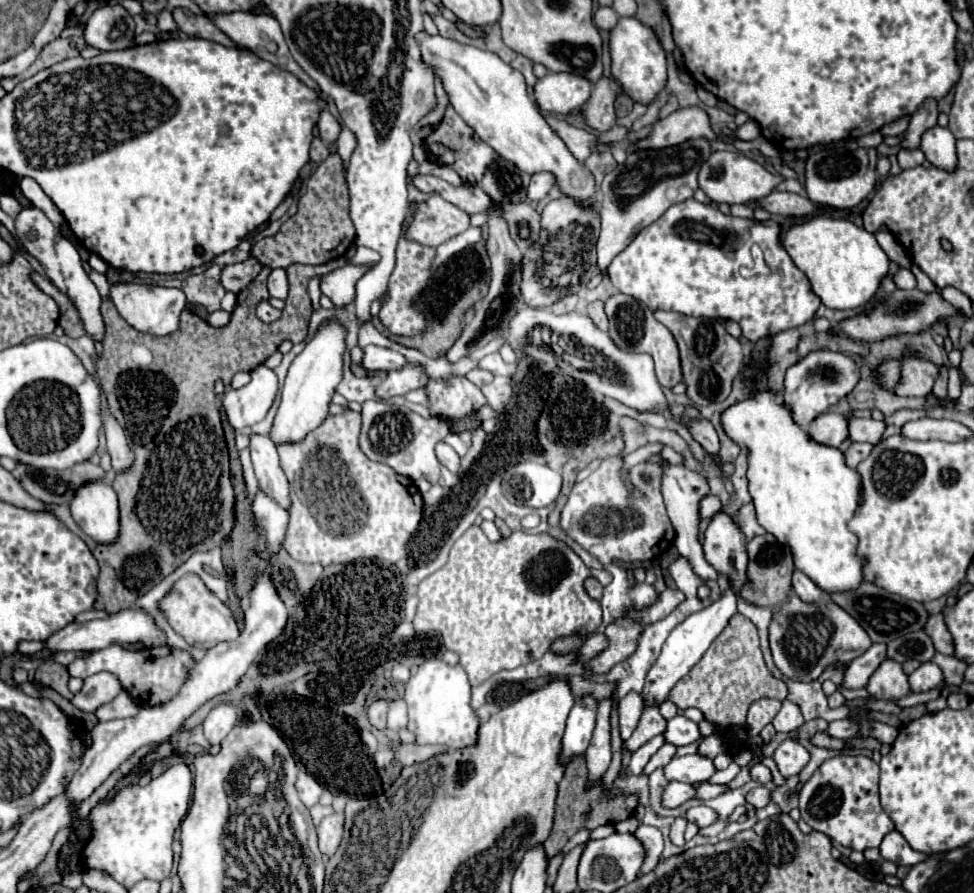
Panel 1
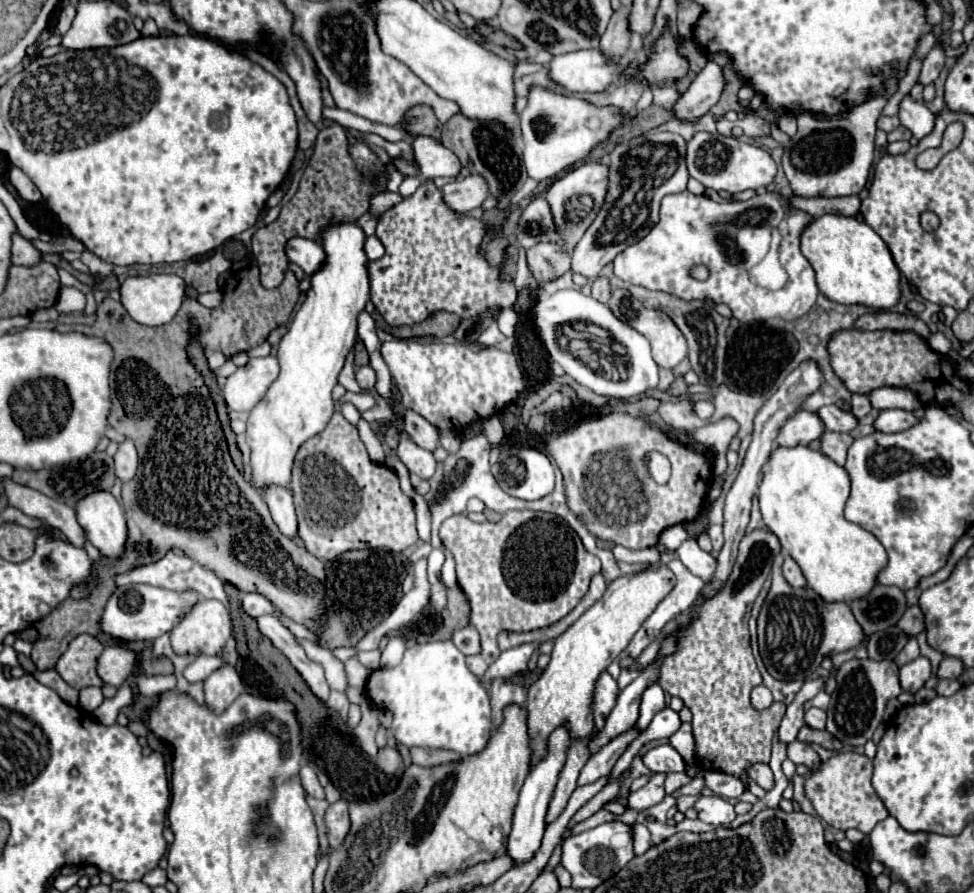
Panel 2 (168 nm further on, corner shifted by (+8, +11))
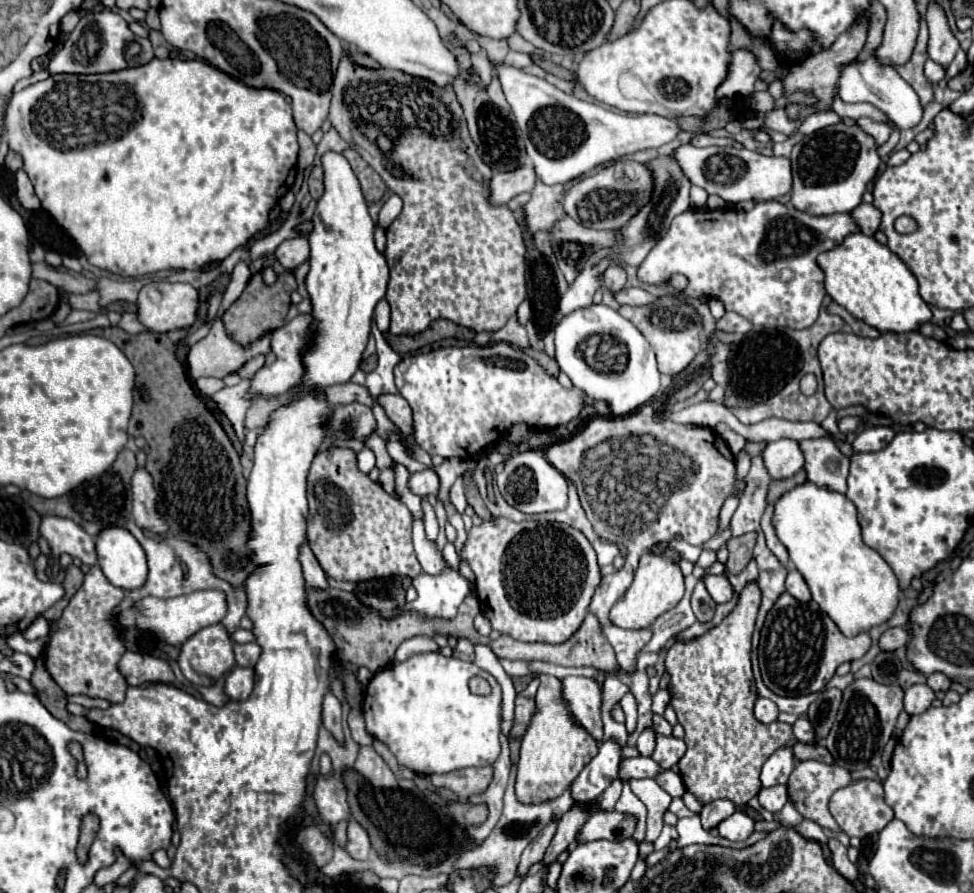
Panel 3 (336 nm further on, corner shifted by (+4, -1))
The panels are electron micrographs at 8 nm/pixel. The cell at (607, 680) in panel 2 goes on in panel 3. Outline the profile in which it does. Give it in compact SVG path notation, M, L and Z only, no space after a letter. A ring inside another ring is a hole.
M568 676L564 678L566 690L564 700L578 722L594 736L602 740L602 684L586 676Z

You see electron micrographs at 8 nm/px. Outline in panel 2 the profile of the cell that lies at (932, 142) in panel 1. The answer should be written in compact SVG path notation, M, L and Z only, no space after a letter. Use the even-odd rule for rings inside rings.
M910 94L902 98L898 118L900 118L900 124L906 126L916 140L924 138L934 128L934 114L926 108L924 102L914 100Z

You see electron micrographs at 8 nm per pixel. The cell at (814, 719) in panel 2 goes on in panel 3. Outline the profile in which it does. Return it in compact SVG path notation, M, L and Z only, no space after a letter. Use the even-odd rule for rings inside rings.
M798 718L792 728L794 728L796 740L800 740L800 742L814 742L816 740L816 732L814 732L812 724L808 722L808 718Z

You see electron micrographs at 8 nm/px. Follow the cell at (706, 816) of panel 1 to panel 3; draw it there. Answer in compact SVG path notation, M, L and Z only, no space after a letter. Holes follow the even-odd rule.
M736 810L732 816L724 818L716 828L722 838L746 840L754 832L754 820L748 814L744 814L742 810Z

